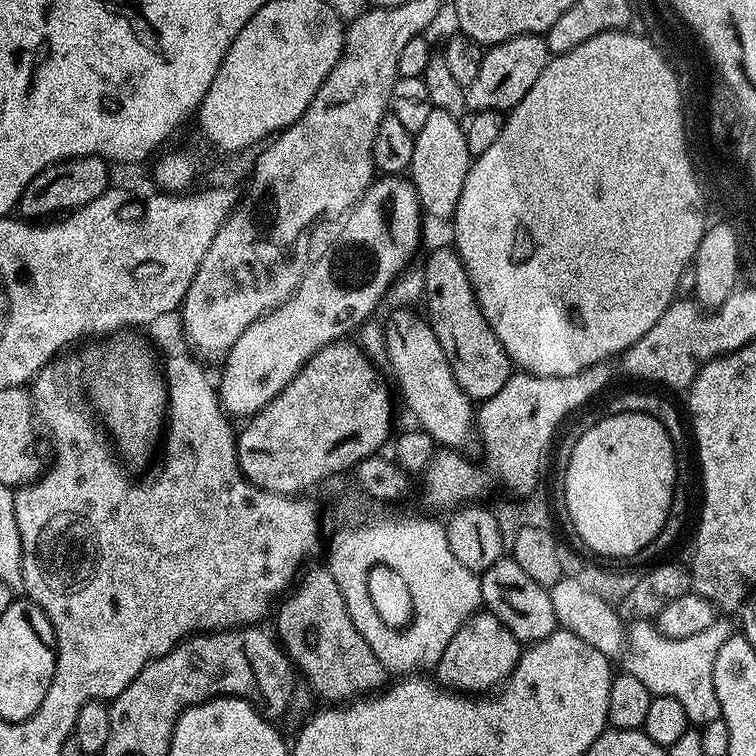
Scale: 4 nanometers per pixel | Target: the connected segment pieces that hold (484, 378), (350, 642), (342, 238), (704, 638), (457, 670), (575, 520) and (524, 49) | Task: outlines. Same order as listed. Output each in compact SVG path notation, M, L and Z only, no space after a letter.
M452 246L436 248L425 260L422 271L424 274L422 305L424 304L425 308L423 311L426 313L428 325L434 330L450 362L450 370L454 370L458 386L462 386L464 393L473 402L494 398L494 394L498 394L498 390L502 390L502 386L506 386L506 382L514 374L514 365L478 306L464 263L460 261L460 255Z
M327 567L311 568L303 573L299 583L279 601L281 604L276 612L275 635L295 671L308 679L309 686L324 702L339 706L383 689L386 673L382 662L374 658L374 650L366 646L366 638L358 634L358 626L350 622L342 590L338 590Z
M384 174L379 178L373 179L372 185L365 190L362 194L362 198L356 205L348 209L343 220L344 225L337 230L336 237L333 238L332 245L328 248L328 253L326 253L321 260L316 260L309 266L308 273L300 280L300 285L298 285L297 288L293 287L290 294L281 300L278 307L272 308L269 312L266 312L261 320L250 322L250 326L246 326L246 330L242 330L242 334L238 334L238 342L234 342L234 346L230 346L227 352L223 353L222 361L224 360L224 369L220 372L220 380L218 376L218 391L220 393L220 405L224 407L229 417L237 418L236 416L241 416L241 418L247 418L253 416L258 410L262 410L266 407L269 402L271 402L271 400L273 400L275 396L296 377L298 370L302 370L302 366L317 350L330 342L343 340L349 334L355 333L357 329L371 317L368 315L375 310L376 303L378 303L383 296L386 296L392 285L404 275L406 269L411 265L408 263L415 258L416 251L420 248L420 220L422 221L420 199L418 198L416 187L412 184L411 179L405 178L403 175Z
M718 618L714 626L690 638L666 638L651 620L633 620L626 628L626 651L623 671L638 678L653 696L675 698L686 710L689 725L703 726L721 719L718 694L714 691L714 658L726 638L734 635L728 618Z
M481 610L460 627L454 638L448 640L446 650L442 650L442 658L434 665L434 676L454 692L488 694L503 685L515 670L521 651L520 640L514 638L514 634L510 634L510 630L506 630L506 626L502 626L492 612Z
M613 411L611 415L605 415L596 426L587 430L570 454L569 464L562 473L565 508L568 511L567 519L572 522L571 531L586 542L589 553L597 557L629 558L651 543L667 521L668 509L672 507L673 488L678 483L678 448L672 444L670 434L666 434L662 422L646 413Z
M540 34L515 36L501 44L491 45L484 53L478 75L466 90L469 109L472 112L494 110L507 113L518 102L522 102L522 98L526 98L526 90L538 82L538 74L542 74L549 59L547 39Z

